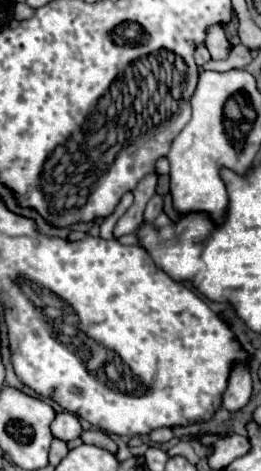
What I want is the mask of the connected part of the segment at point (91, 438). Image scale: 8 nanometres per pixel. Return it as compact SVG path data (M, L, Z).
M83 431L81 439L83 439L83 443L87 443L87 445L101 447L101 449L113 453L113 455L117 453L117 445L115 445L113 439L111 439L107 433L103 433L103 431Z

